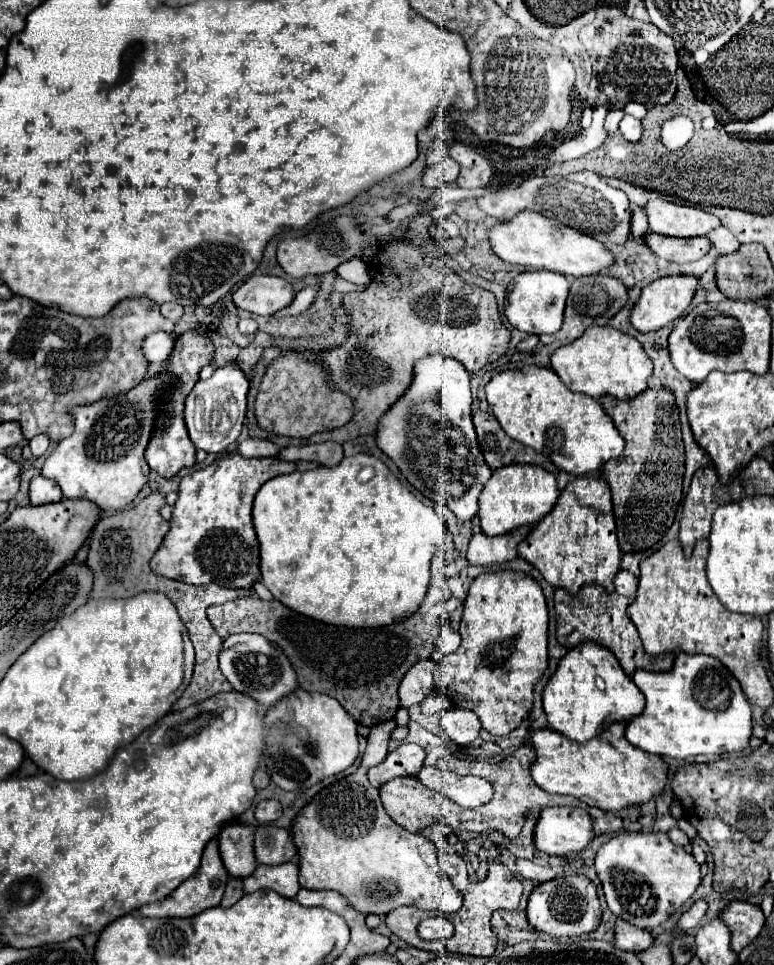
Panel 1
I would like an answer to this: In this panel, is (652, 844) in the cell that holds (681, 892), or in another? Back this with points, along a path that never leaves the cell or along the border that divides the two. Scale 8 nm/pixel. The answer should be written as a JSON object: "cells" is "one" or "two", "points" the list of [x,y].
{"cells":"one","points":[[651,847]]}

